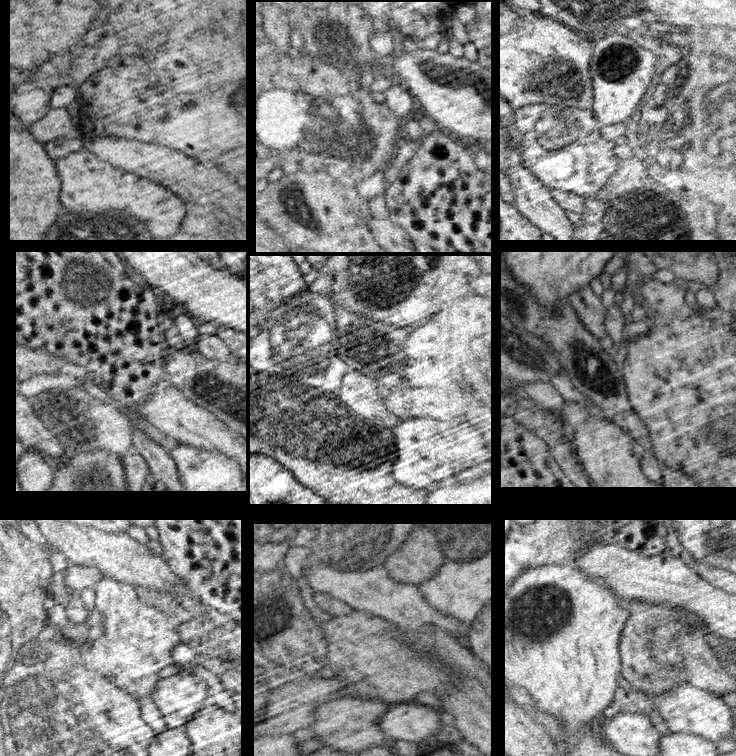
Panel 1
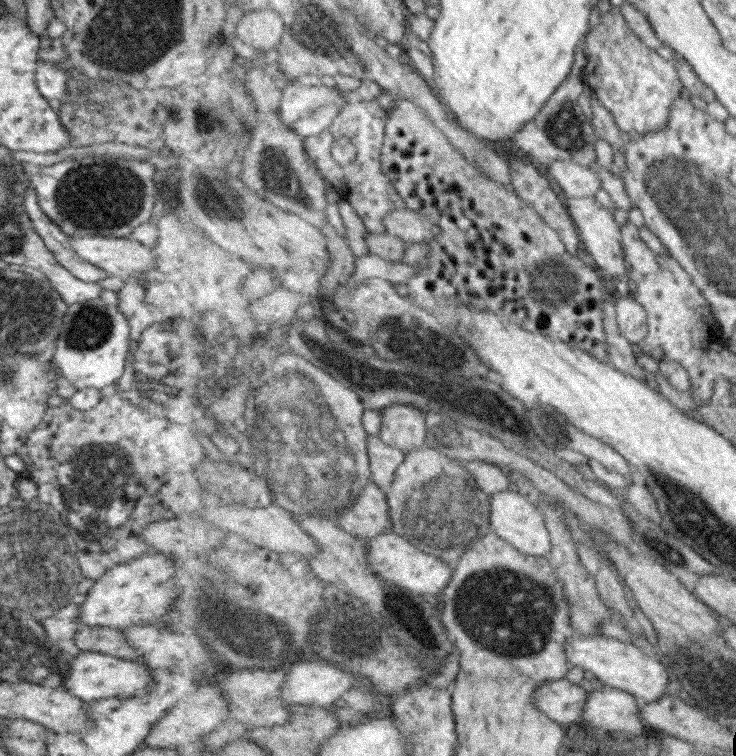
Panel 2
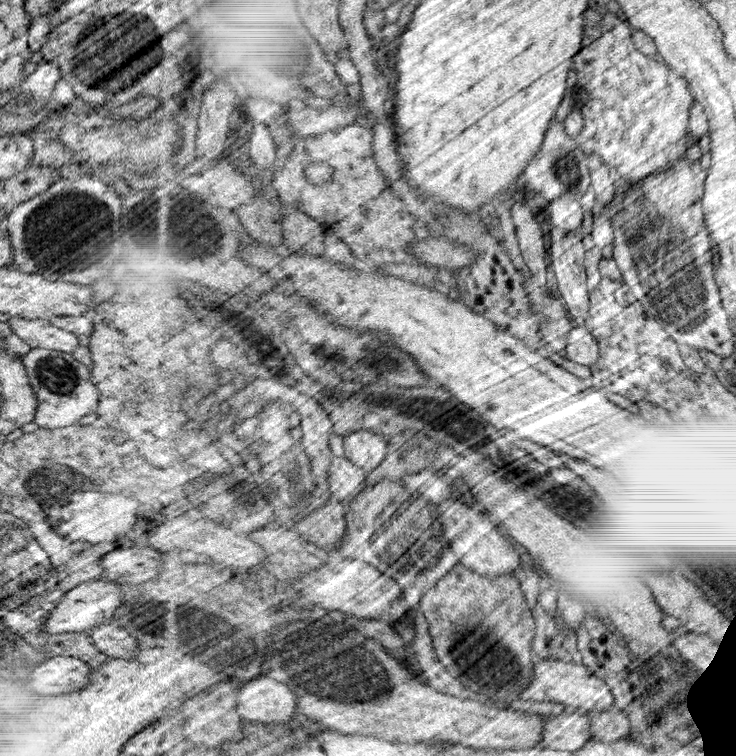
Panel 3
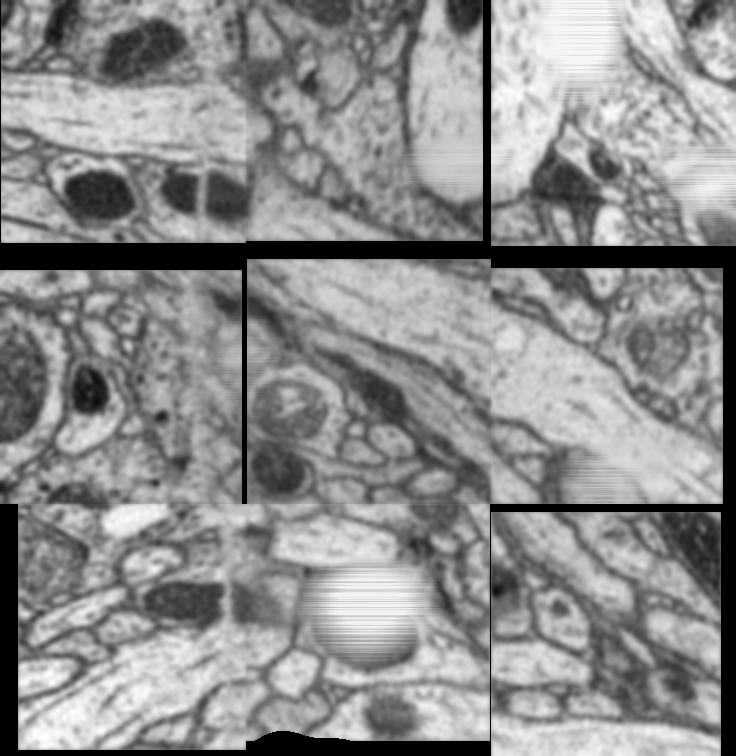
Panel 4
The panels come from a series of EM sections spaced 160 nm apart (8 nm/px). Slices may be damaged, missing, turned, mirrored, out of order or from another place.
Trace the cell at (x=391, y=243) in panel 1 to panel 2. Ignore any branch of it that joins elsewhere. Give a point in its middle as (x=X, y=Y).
(x=411, y=226)

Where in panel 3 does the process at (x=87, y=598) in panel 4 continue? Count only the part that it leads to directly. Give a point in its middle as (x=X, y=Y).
(x=89, y=604)

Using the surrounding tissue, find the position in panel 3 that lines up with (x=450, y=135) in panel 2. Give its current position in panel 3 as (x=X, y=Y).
(x=439, y=157)

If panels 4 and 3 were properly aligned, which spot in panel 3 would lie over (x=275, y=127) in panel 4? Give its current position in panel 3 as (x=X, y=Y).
(x=231, y=154)

